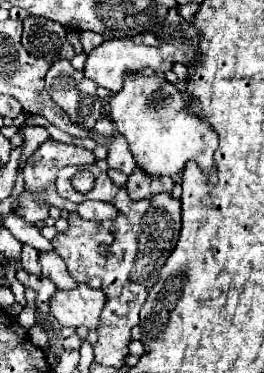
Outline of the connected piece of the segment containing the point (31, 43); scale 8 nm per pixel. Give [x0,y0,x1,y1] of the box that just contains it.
[22,17,76,63]

